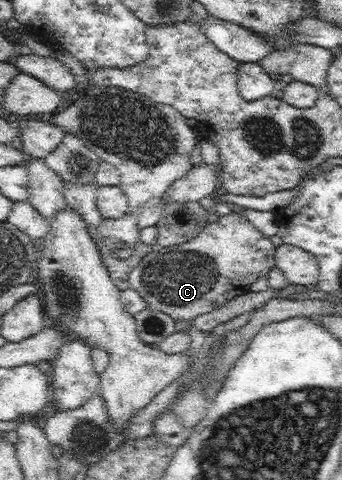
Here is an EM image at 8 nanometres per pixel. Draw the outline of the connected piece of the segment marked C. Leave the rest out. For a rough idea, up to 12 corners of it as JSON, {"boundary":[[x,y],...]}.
{"boundary":[[232,212],[129,274],[149,310],[194,320],[275,265]]}

